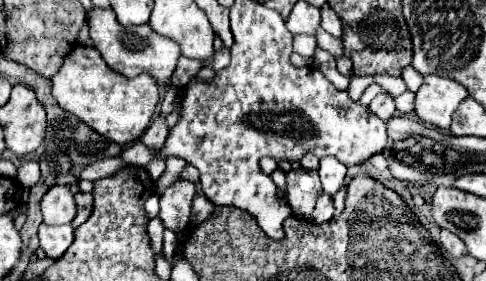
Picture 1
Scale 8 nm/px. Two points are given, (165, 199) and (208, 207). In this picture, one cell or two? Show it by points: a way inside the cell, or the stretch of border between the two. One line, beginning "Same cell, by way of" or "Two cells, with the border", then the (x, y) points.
Two cells, with the border (189, 227), (193, 200), (197, 194)

